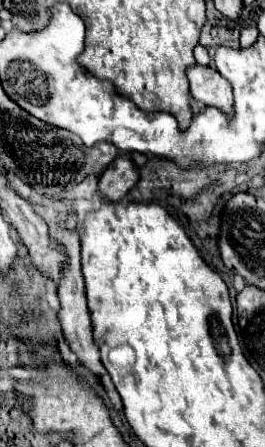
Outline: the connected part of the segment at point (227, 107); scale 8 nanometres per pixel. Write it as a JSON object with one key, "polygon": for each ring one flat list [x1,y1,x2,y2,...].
{"polygon":[[189,66,187,68,189,78,189,92,197,100,197,104,217,106,225,112,231,112,233,104,233,92,231,84,213,68,213,66]]}

